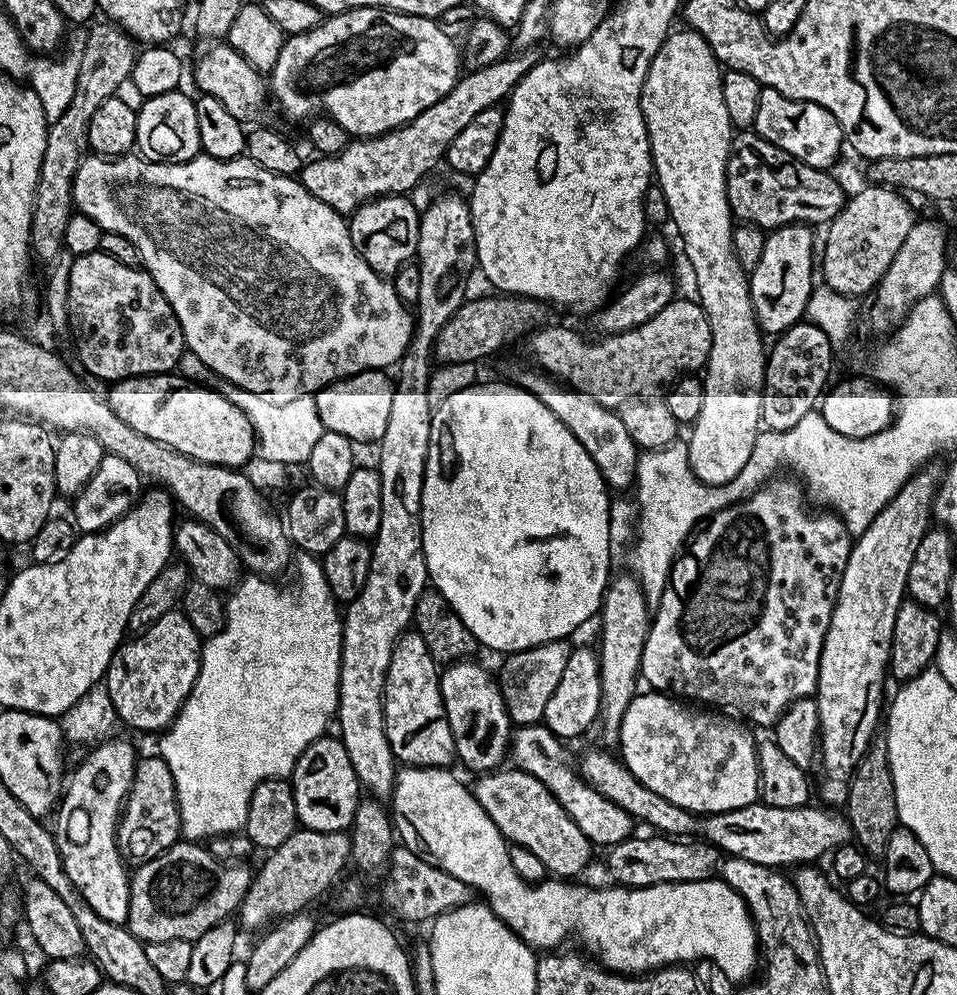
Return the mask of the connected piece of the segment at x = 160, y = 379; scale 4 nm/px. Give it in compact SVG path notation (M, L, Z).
M179 374L117 380L107 389L106 399L110 410L118 414L126 426L198 462L240 470L257 451L256 432L242 409L211 386L189 386Z

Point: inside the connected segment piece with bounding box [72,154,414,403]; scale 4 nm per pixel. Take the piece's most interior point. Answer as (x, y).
(264, 280)

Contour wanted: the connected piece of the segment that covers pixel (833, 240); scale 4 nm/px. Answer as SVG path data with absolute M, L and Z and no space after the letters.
M867 187L847 197L844 209L826 225L828 233L824 236L823 283L838 294L853 298L867 297L875 289L918 219L899 191Z

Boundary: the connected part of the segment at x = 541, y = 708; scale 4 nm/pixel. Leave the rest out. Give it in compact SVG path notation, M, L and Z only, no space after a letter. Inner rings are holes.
M567 639L551 640L503 657L504 665L498 671L498 683L508 718L513 725L539 724L543 721L546 705L566 670L566 662L570 662L573 645L568 643Z

